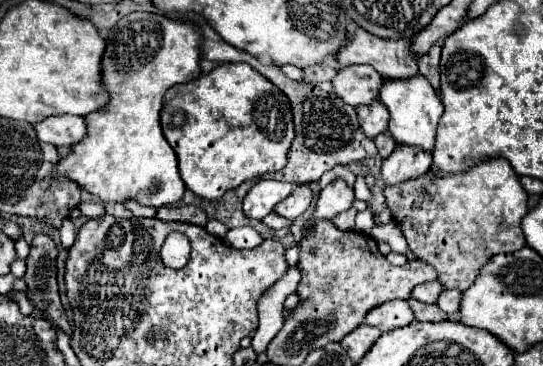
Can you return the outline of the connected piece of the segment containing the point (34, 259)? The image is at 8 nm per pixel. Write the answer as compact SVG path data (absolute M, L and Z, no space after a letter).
M36 234L32 244L30 244L30 256L26 258L26 296L30 298L34 306L34 314L52 318L58 328L72 338L72 324L66 318L66 310L60 302L60 292L58 292L58 282L56 282L56 258L58 258L58 244L48 236L48 234Z

